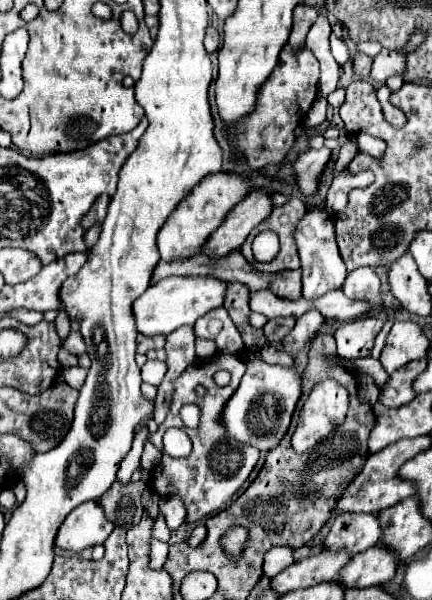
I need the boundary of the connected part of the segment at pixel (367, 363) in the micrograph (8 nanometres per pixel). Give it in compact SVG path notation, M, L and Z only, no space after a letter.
M361 358L361 360L353 360L359 368L363 368L367 374L371 374L375 380L377 380L377 384L379 386L385 386L385 382L387 382L387 372L383 370L383 366L381 366L381 362L379 360L375 360L375 358Z

